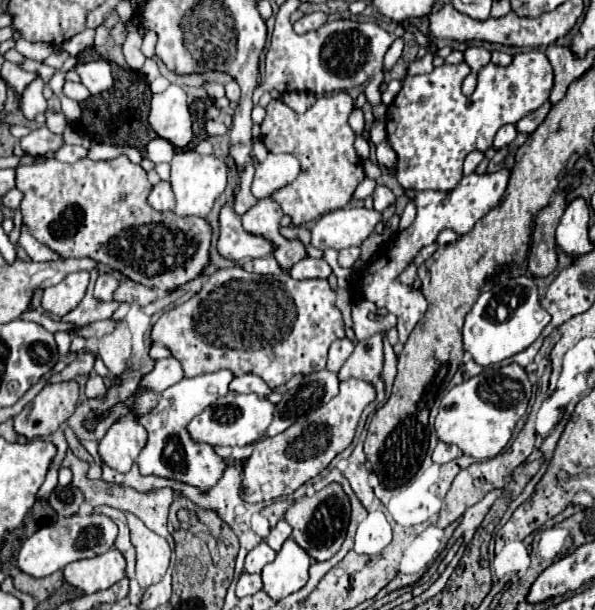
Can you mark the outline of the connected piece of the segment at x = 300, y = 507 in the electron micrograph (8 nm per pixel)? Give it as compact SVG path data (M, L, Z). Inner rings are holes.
M329 483L321 491L317 491L311 497L301 497L297 499L285 513L285 521L293 527L291 539L309 553L315 561L327 561L331 559L343 545L347 525L349 525L349 515L351 515L351 503L349 497L345 495L343 487L339 483Z

